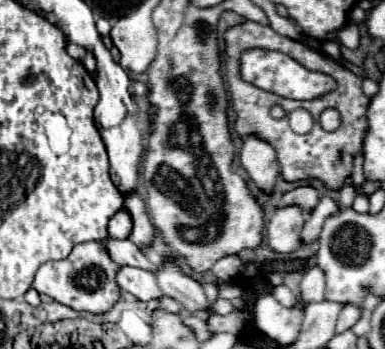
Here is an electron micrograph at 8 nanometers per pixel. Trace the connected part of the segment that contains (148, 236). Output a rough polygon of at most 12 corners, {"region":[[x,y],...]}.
{"region":[[137,194],[125,198],[133,218],[133,240],[141,250],[151,248],[157,232],[145,202]]}

